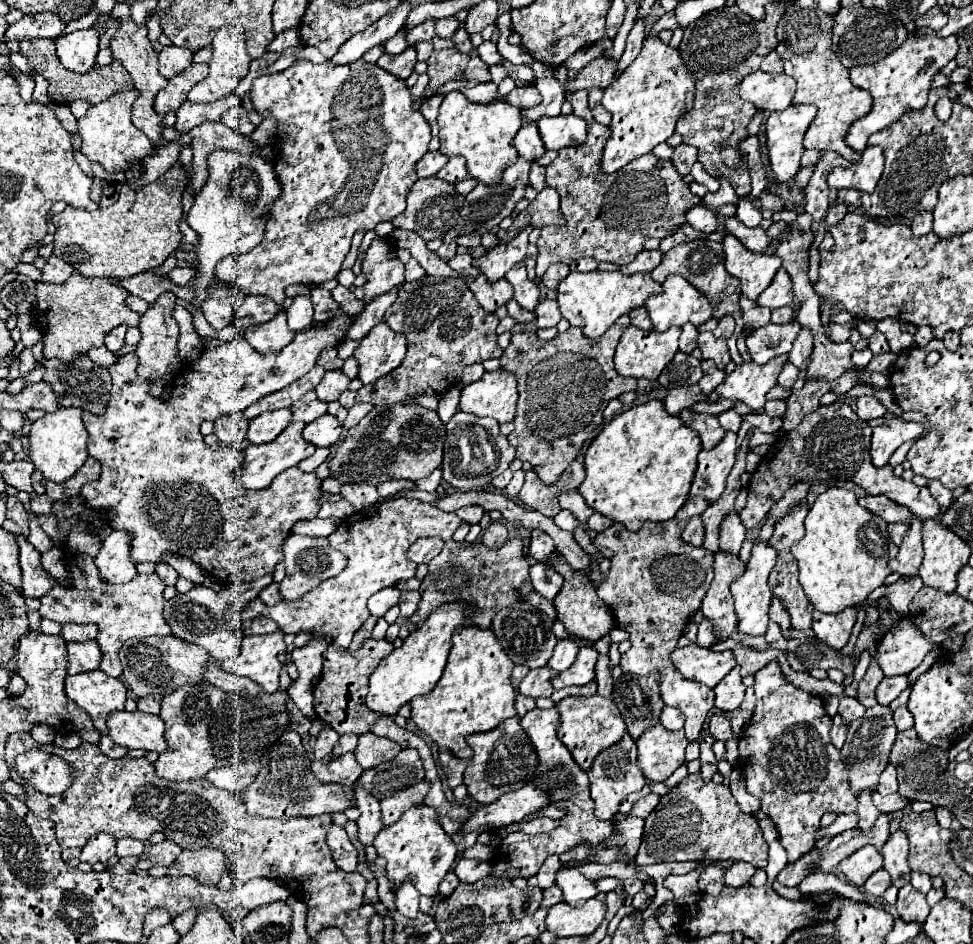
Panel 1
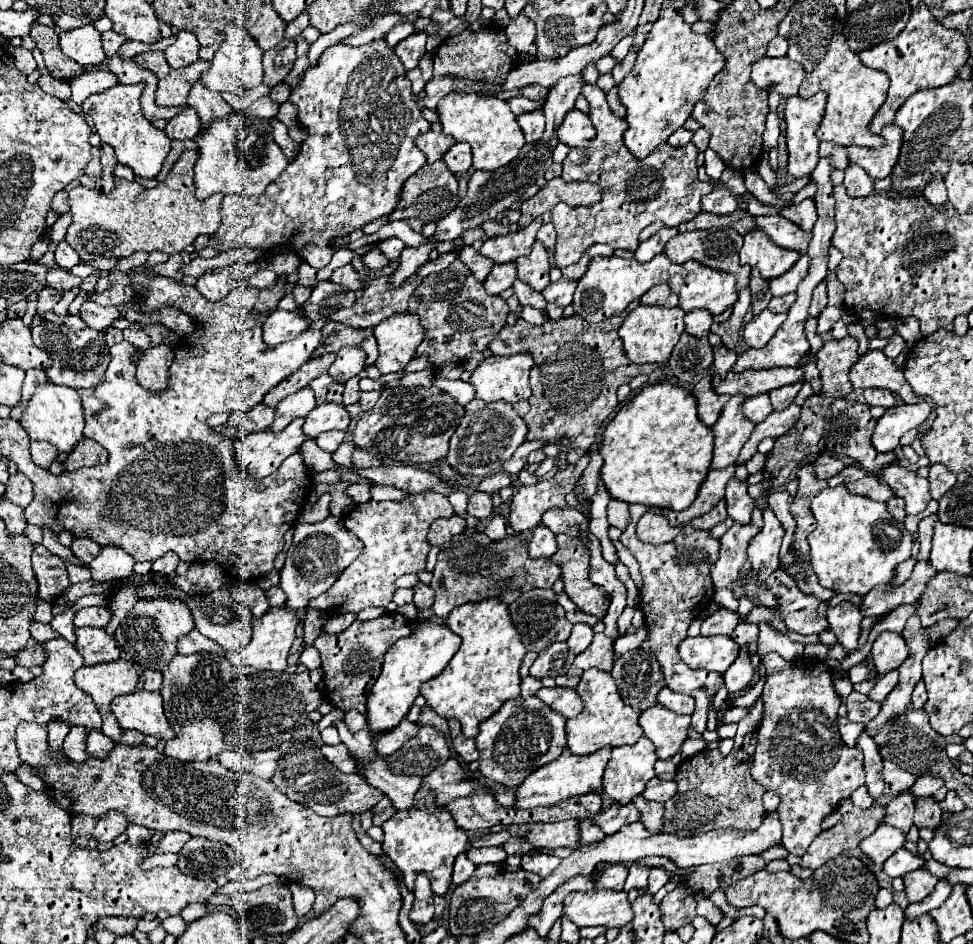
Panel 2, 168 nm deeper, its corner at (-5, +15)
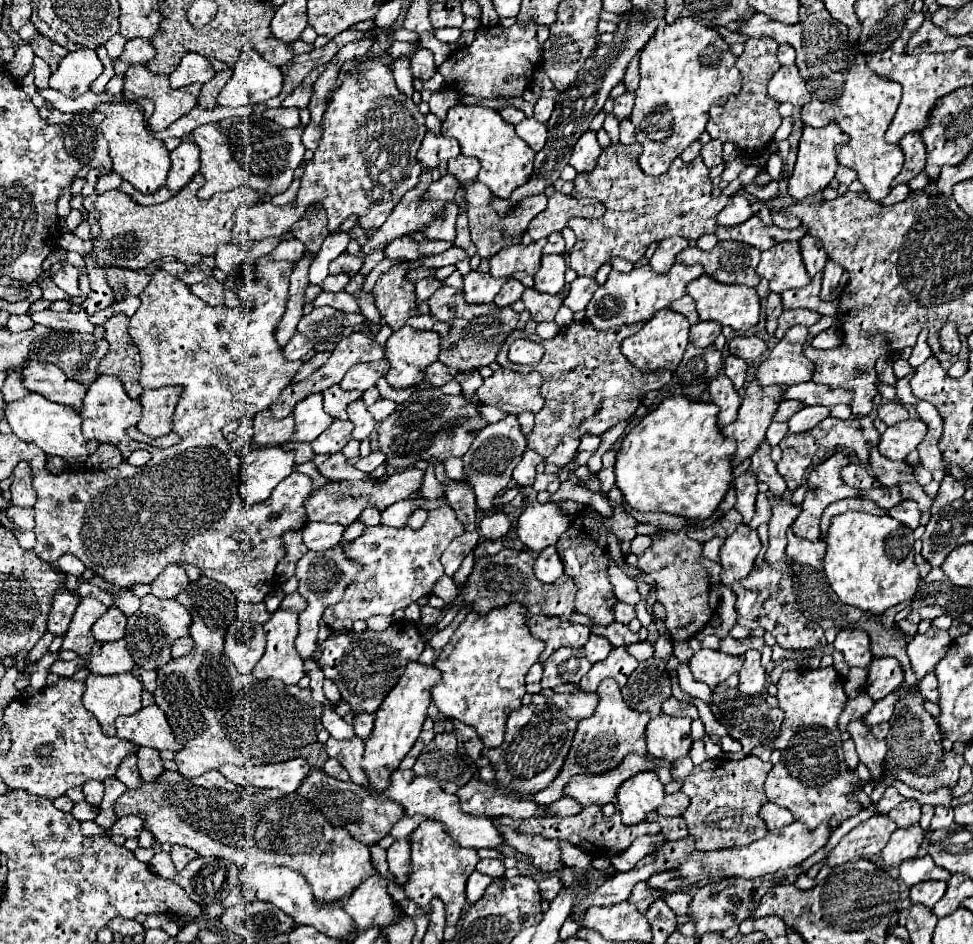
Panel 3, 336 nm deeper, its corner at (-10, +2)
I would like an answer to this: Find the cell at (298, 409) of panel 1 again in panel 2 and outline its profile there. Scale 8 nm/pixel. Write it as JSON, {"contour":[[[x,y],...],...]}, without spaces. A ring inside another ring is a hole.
{"contour":[[[329,373],[319,375],[315,381],[311,381],[311,389],[315,391],[317,403],[341,403],[341,393],[343,393],[343,385],[333,381],[329,377]]]}

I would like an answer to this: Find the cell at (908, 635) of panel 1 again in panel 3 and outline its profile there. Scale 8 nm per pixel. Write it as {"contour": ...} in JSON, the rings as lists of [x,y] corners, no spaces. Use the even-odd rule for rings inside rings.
{"contour":[[[874,658],[868,668],[868,684],[866,694],[874,700],[884,698],[886,694],[894,692],[904,682],[904,670],[896,658]]]}

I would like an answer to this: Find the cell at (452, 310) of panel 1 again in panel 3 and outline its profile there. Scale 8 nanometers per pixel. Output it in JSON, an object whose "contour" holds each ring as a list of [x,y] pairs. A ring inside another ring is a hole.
{"contour":[[[446,286],[434,292],[434,296],[428,300],[428,306],[430,306],[430,316],[434,316],[440,322],[448,322],[452,326],[452,330],[448,330],[448,338],[442,338],[440,362],[444,362],[456,372],[492,364],[496,360],[500,346],[508,338],[510,330],[516,330],[520,320],[520,316],[510,306],[508,308],[498,308],[496,304],[470,306],[470,302],[464,302],[464,290]]]}

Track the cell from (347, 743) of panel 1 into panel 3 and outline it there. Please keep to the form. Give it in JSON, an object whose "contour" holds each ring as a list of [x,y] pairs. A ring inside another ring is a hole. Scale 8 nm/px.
{"contour":[[[360,712],[360,714],[354,714],[354,732],[358,738],[366,740],[372,732],[372,726],[374,726],[374,716],[372,714],[366,714],[366,712]]]}

